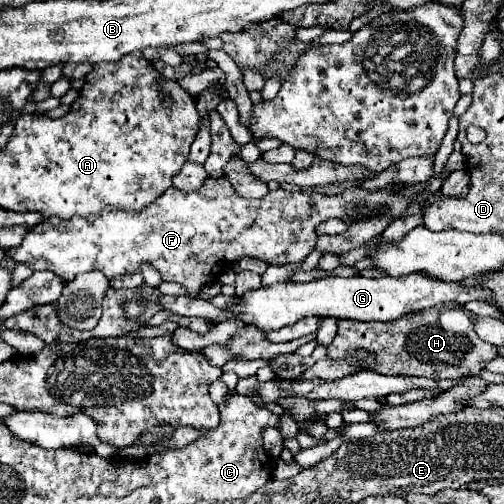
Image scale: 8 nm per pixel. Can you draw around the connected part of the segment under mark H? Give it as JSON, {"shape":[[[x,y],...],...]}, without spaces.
{"shape":[[[445,304],[437,306],[437,310],[423,310],[417,314],[405,314],[393,322],[345,322],[339,320],[339,330],[333,342],[327,346],[329,358],[345,358],[353,350],[369,350],[377,354],[377,366],[367,366],[369,370],[375,370],[379,374],[389,376],[425,376],[433,380],[461,380],[473,374],[479,374],[487,362],[491,362],[497,356],[497,348],[489,342],[483,342],[475,332],[475,320],[477,316],[463,310],[457,304]]]}

